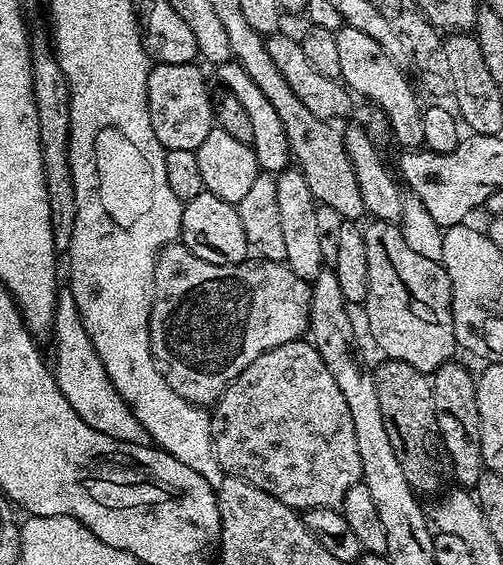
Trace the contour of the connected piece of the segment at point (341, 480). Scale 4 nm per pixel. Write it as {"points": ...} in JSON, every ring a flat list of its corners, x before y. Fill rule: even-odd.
{"points":[[298,340,279,344,270,350,264,350,235,380,231,380,229,387,217,398,211,407,211,436,213,437,213,451,219,460,219,464,225,469,226,475,234,478,242,478,257,486,263,492,275,496,283,504,287,504,292,510,304,512,311,508,337,508,340,507,343,496,347,496,347,488,351,488,361,481,361,461,359,460,359,448,355,448,355,424,351,424,351,412,347,408,347,400,343,400,343,392,339,392,339,384,335,384,331,372,327,372,327,364,323,364,323,356,308,340]]}

